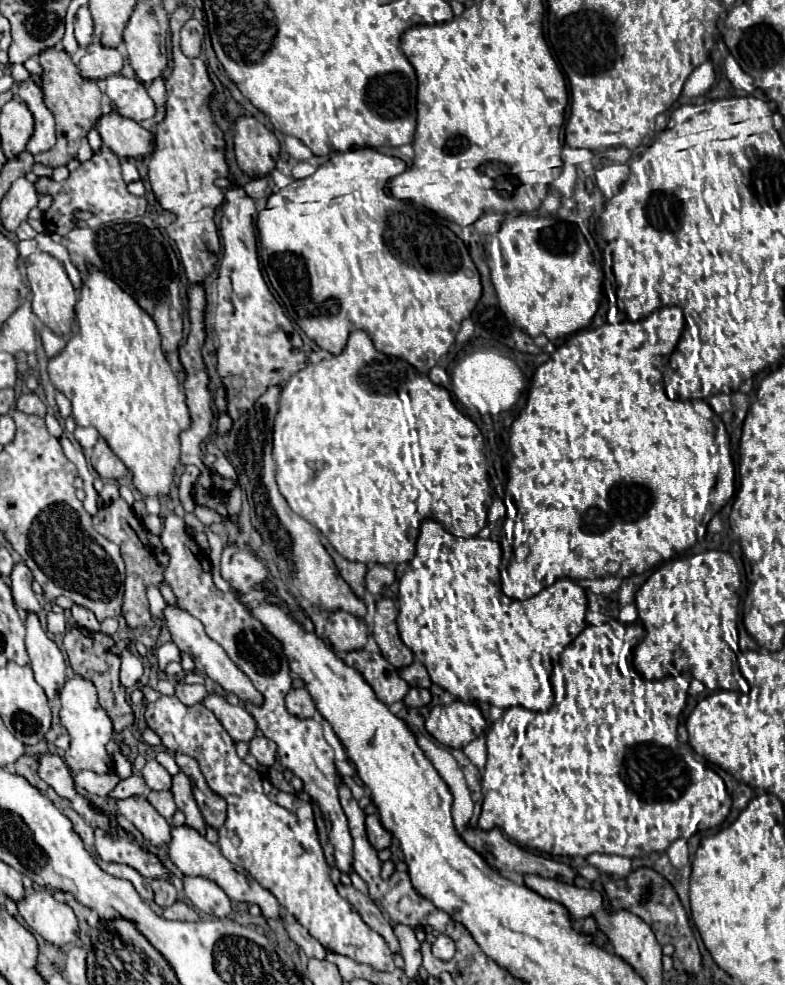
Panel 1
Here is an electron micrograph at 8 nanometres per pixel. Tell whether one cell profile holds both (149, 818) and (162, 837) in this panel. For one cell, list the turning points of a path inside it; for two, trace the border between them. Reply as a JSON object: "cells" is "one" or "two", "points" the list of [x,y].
{"cells":"one","points":[[158,832]]}

